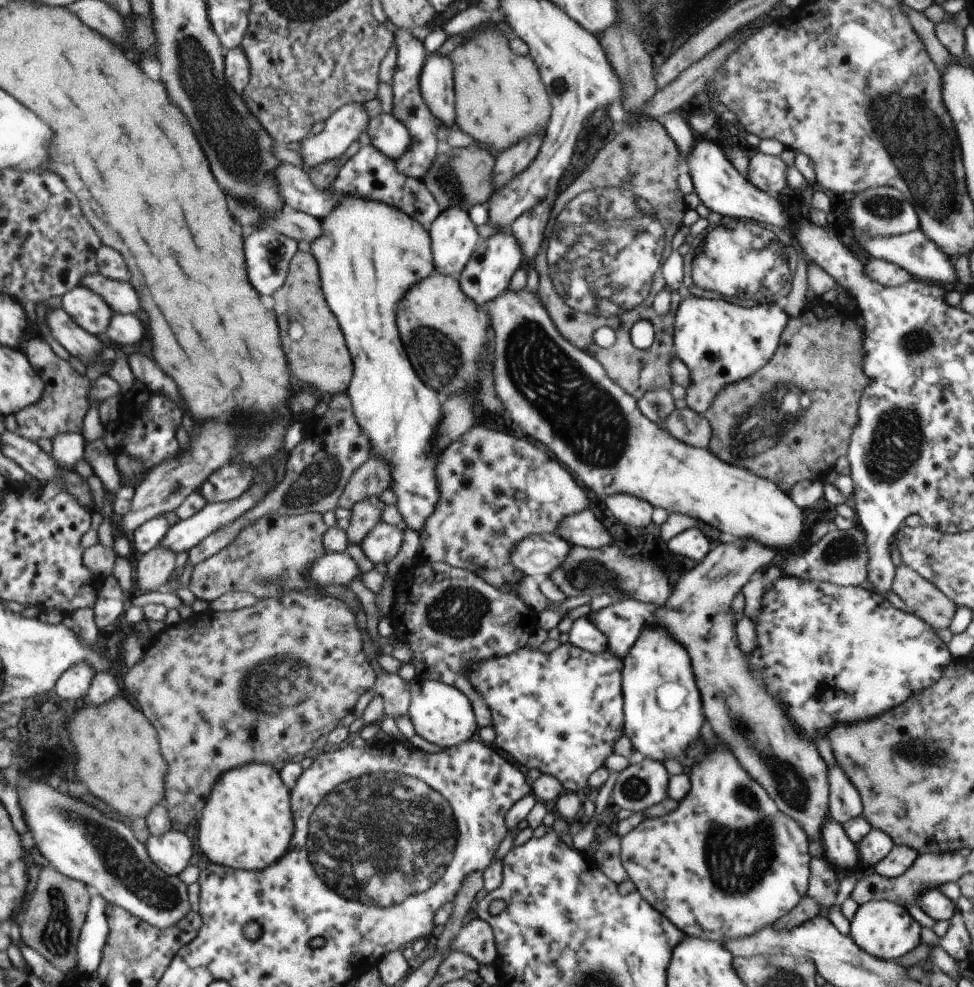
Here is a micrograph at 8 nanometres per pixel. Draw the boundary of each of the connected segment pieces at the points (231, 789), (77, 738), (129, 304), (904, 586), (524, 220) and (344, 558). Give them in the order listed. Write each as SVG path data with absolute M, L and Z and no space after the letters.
M253 762L247 767L226 773L214 787L211 799L197 824L200 850L209 862L223 867L234 870L265 871L282 860L291 848L291 838L295 832L291 800L292 791L282 780L279 767Z
M119 696L101 708L87 708L85 706L81 712L75 714L69 730L71 730L71 738L73 738L75 746L81 748L81 764L77 764L79 780L83 780L97 798L101 798L103 802L113 806L123 816L129 816L129 818L143 816L143 819L147 819L149 812L157 804L164 802L165 786L167 786L165 778L170 772L170 765L161 754L160 735L157 734L155 726L147 720L146 714L137 710L127 698Z
M98 272L88 275L79 286L99 294L99 297L107 302L107 305L115 313L129 314L129 312L133 312L135 314L141 308L135 288L127 281L111 279Z
M900 564L893 581L893 592L903 601L906 610L925 621L933 630L947 629L956 611L937 588L913 569Z
M543 200L525 210L509 227L510 234L518 242L524 262L532 260L539 250L543 228L547 218L550 218L547 214L550 214L549 204Z
M326 552L325 555L315 560L308 570L308 578L316 584L323 586L345 584L353 578L359 579L361 573L353 558L347 553Z

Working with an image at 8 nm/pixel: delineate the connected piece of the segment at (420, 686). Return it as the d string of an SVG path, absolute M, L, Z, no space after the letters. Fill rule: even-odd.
M413 679L407 684L410 704L406 716L413 731L423 740L445 749L466 743L475 734L478 724L475 724L473 708L465 694L441 681Z

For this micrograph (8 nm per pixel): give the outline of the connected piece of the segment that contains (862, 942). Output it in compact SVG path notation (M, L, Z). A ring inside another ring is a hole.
M875 900L859 905L854 916L849 920L851 941L870 956L885 961L895 961L919 944L919 924L911 920L904 906L895 901Z

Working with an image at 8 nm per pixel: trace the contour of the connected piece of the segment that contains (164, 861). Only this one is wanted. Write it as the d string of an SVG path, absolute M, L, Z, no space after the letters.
M172 829L164 836L151 835L146 843L153 863L168 876L181 874L193 860L195 846L187 833Z

